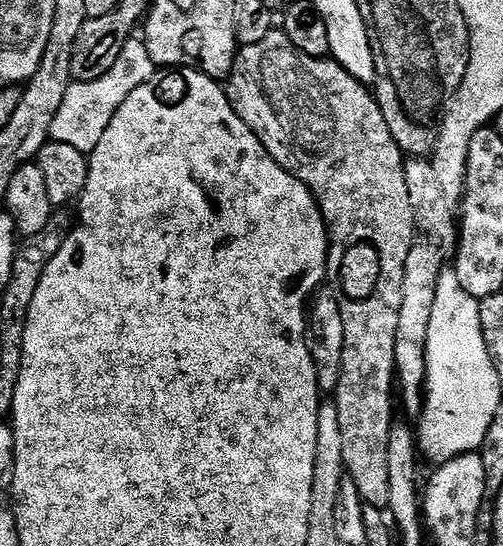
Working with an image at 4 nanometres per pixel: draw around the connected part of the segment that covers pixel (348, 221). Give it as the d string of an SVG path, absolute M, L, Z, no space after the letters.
M274 30L262 38L257 44L245 44L236 53L236 60L232 64L232 71L226 77L226 91L232 109L250 126L250 130L260 139L262 146L294 178L298 178L312 191L320 213L324 215L324 224L328 227L328 274L327 287L334 294L338 302L338 310L342 314L342 330L344 331L344 345L342 346L342 362L340 363L340 377L334 393L334 403L338 410L338 427L342 430L342 458L347 479L358 486L360 499L369 508L387 509L390 502L388 479L386 478L386 442L390 442L390 430L394 423L392 404L394 408L394 346L396 345L396 331L398 330L398 310L402 306L402 274L406 254L410 250L414 239L414 214L410 210L410 194L406 191L406 174L404 173L405 155L400 151L398 142L390 134L390 126L386 126L386 118L382 118L382 110L378 106L375 95L365 85L357 82L338 61L319 56L307 56L293 48L282 30Z

